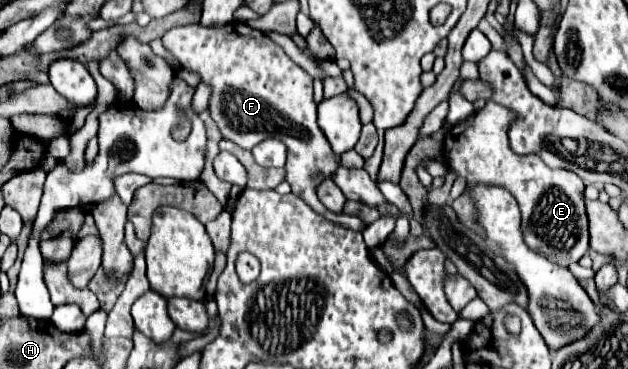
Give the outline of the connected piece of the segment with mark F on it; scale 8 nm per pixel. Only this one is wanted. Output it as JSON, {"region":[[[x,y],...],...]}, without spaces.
{"region":[[[233,21],[221,27],[203,27],[201,23],[195,23],[195,25],[183,25],[183,27],[169,29],[163,35],[163,45],[179,61],[181,69],[201,75],[201,83],[211,87],[209,113],[211,113],[211,119],[217,123],[223,139],[229,139],[243,149],[253,149],[263,139],[277,137],[279,141],[287,145],[285,181],[291,185],[291,191],[297,197],[301,197],[313,211],[325,215],[329,221],[355,229],[355,231],[363,229],[363,223],[359,217],[347,215],[347,213],[331,213],[329,209],[325,209],[325,205],[315,195],[315,185],[323,181],[325,177],[329,177],[331,169],[335,167],[335,155],[331,153],[331,145],[323,141],[323,133],[319,133],[317,103],[313,99],[313,77],[305,73],[299,65],[295,65],[277,43],[273,43],[259,29],[253,29],[247,23]]]}

